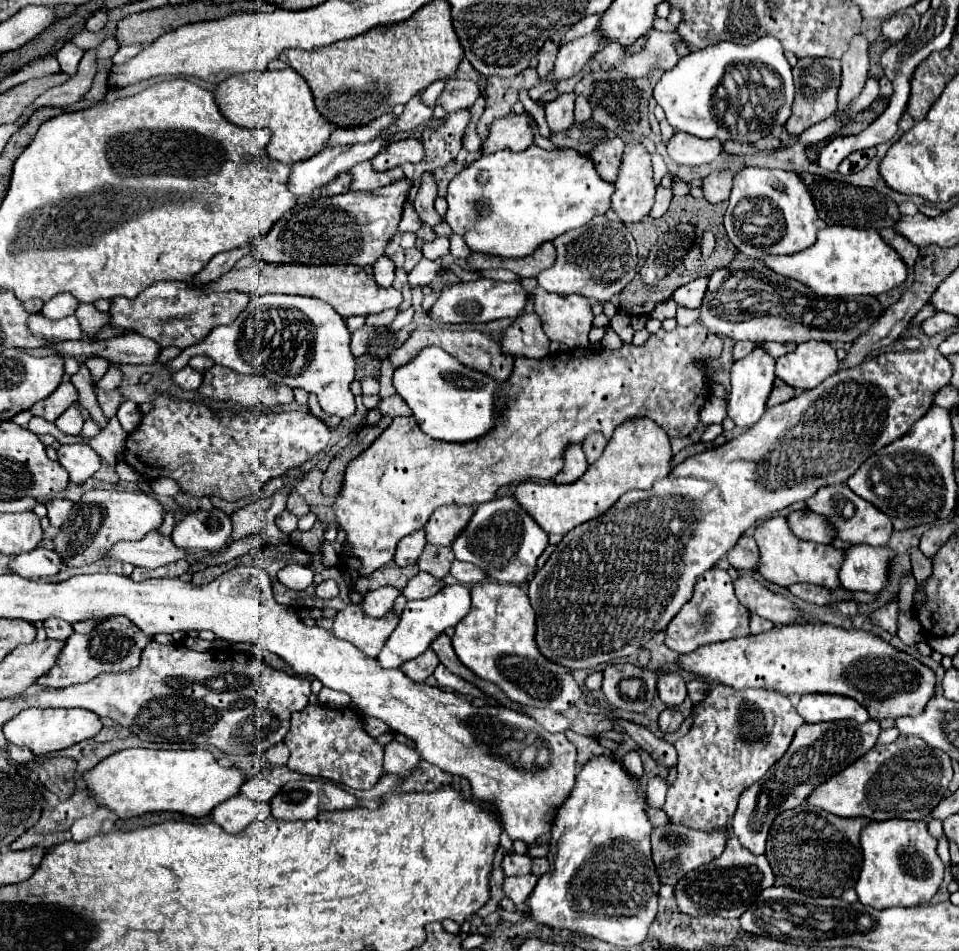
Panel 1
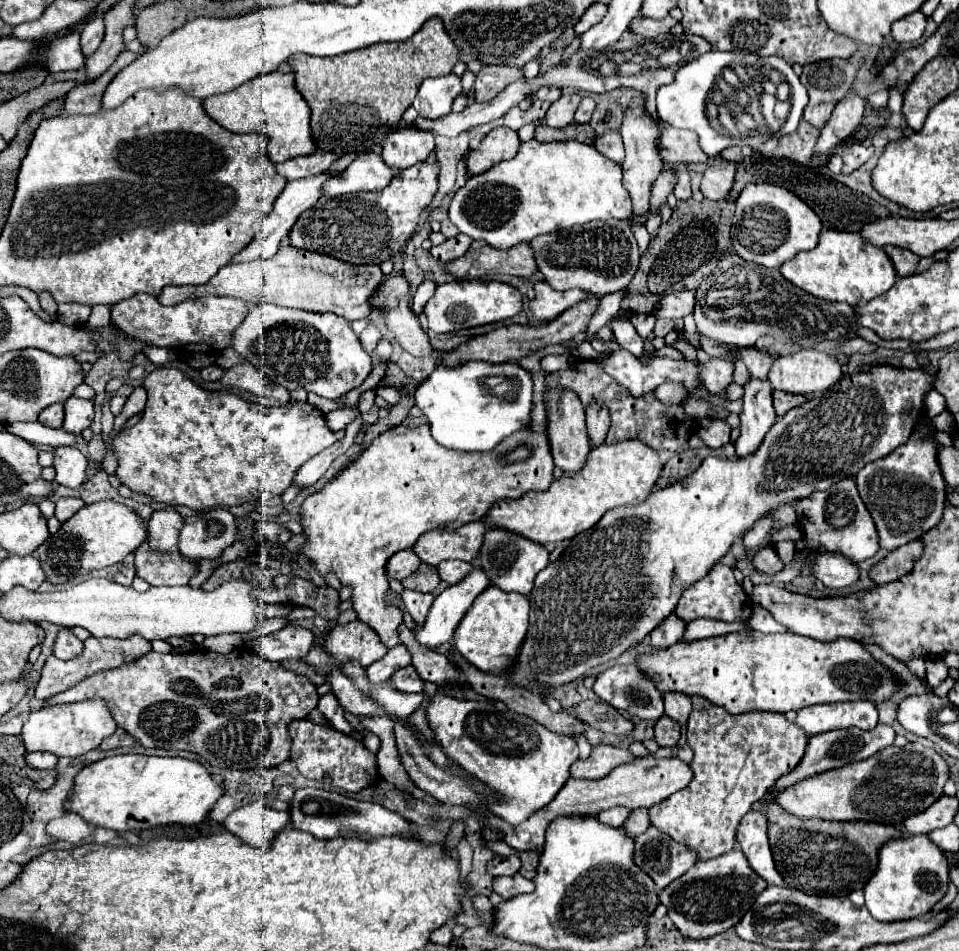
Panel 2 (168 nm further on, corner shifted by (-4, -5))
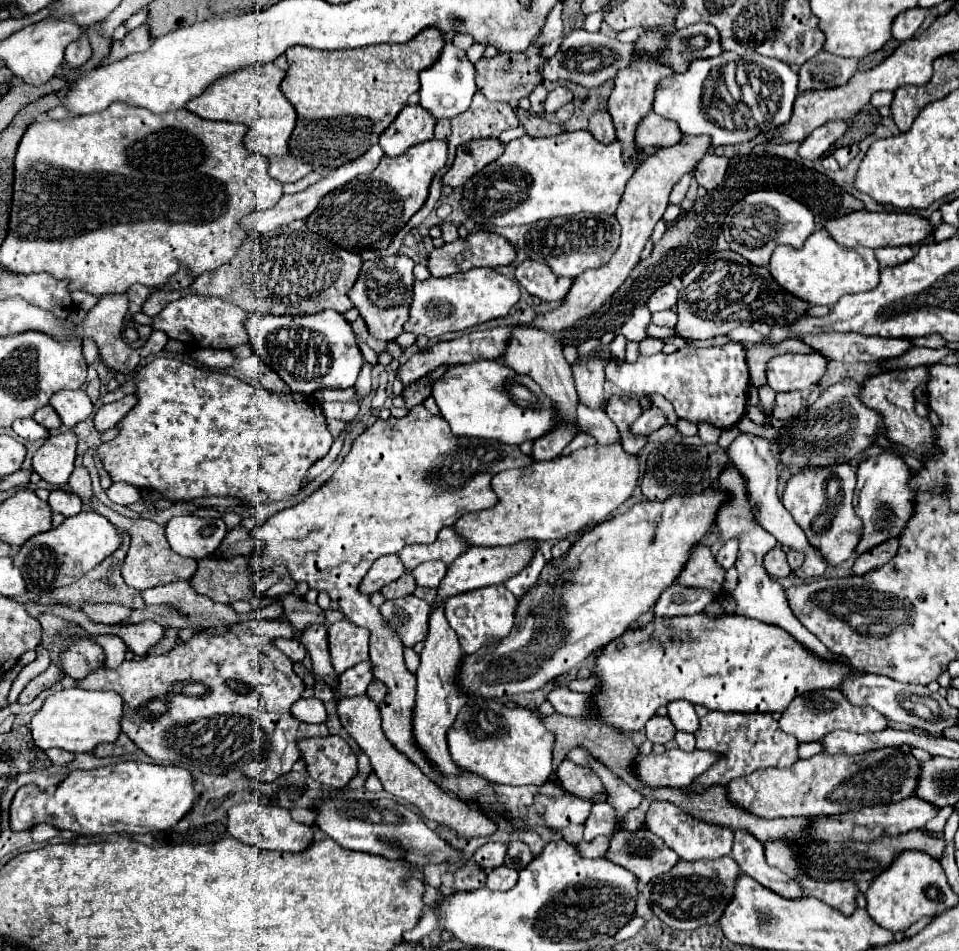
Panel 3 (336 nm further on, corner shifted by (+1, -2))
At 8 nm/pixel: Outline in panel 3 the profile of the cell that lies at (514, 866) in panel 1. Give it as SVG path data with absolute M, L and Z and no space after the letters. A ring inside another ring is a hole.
M486 843L474 853L474 861L486 871L492 871L494 867L502 865L504 857L506 857L506 845L504 843Z

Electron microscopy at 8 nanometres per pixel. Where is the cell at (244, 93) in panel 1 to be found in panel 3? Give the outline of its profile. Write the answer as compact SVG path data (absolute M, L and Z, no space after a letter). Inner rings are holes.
M274 63L238 69L234 73L228 73L224 77L216 79L212 85L206 87L206 91L202 95L190 99L184 105L184 109L188 109L190 113L194 113L202 119L244 123L248 127L246 145L252 151L256 151L264 157L282 157L288 153L288 139L296 125L294 107L288 103L288 99L280 91L280 83L282 83L284 75L286 75L286 71L278 69Z

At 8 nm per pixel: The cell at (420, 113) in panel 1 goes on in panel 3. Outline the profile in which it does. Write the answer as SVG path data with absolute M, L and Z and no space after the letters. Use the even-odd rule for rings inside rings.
M444 43L438 59L420 73L420 107L428 109L436 119L442 117L450 119L460 115L470 107L472 97L476 93L474 77L476 77L476 69L474 63L466 57L466 51L454 47L452 43Z

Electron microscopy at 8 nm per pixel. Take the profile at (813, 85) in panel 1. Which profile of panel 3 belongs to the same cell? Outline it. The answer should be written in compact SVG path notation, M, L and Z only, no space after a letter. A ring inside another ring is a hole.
M816 53L800 67L800 91L840 87L856 73L858 61L834 57L832 53Z

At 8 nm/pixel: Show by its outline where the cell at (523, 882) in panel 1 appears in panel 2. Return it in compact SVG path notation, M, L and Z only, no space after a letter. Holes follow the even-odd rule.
M521 874L519 876L499 876L499 878L493 880L493 890L501 898L511 900L513 896L533 892L535 890L535 884L531 880L527 880L527 878L523 878Z

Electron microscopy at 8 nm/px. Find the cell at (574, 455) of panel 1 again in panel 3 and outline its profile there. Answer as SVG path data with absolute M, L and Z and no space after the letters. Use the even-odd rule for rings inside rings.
M516 325L516 329L512 331L512 335L508 339L504 361L516 373L532 377L542 387L542 391L554 401L554 405L558 405L558 409L560 409L558 429L554 429L554 433L548 433L546 437L540 437L538 441L534 441L532 459L534 461L548 461L548 459L558 457L562 453L562 449L574 439L576 429L578 429L578 425L576 425L578 395L576 395L576 389L574 389L572 369L570 369L570 365L566 363L564 355L562 355L558 335L550 335L550 333L546 333L542 329L536 329L532 325Z

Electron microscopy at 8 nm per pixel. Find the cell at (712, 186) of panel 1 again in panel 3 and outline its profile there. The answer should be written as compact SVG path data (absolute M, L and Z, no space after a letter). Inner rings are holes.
M706 153L702 163L696 165L694 177L702 187L706 187L710 191L720 185L720 181L726 175L726 169L728 169L728 157L718 157L718 155Z

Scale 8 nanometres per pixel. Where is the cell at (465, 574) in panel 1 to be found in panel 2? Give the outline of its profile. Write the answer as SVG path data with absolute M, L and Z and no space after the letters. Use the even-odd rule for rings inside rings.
M445 560L445 562L441 562L437 566L437 570L439 570L441 580L445 580L449 584L457 584L457 582L461 582L473 570L473 564L459 562L459 560Z

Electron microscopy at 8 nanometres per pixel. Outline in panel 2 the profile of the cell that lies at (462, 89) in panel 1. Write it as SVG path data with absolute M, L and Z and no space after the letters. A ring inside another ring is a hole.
M481 68L477 74L477 102L489 102L495 98L507 84L521 78L517 68Z

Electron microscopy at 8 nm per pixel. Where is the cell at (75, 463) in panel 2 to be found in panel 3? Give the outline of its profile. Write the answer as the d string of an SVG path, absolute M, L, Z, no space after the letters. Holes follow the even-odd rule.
M72 431L50 435L32 457L32 469L48 483L64 485L74 471L78 437Z

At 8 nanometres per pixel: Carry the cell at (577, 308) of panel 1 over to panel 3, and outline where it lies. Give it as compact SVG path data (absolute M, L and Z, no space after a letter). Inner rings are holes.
M526 259L516 267L516 279L530 295L540 297L542 301L560 301L572 287L570 277L558 277L548 265L532 259Z

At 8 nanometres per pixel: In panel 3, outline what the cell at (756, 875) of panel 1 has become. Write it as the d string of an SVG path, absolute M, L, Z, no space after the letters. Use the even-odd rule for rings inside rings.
M730 857L718 861L684 861L680 859L674 869L654 877L654 881L642 887L642 897L650 905L652 913L660 917L672 929L698 929L706 923L716 923L722 917L730 897L734 895L734 877L740 873L738 865Z

